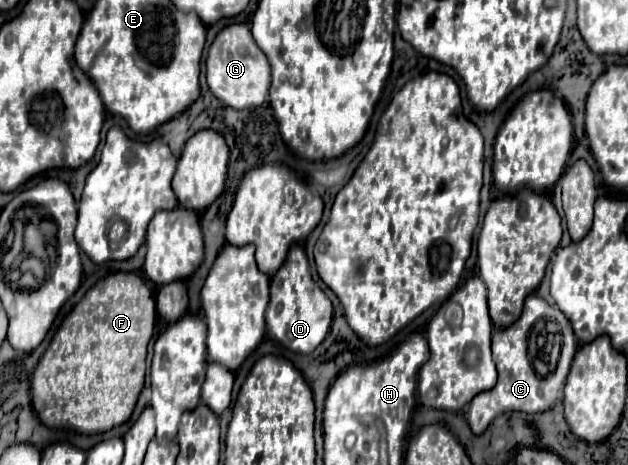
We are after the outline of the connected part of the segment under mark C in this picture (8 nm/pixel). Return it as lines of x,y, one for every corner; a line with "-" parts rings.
529,294
525,298
525,308
523,308
521,318
517,322
513,322
511,326
497,328
493,332
491,348
493,348
493,360
497,364
499,380
491,390
479,392
469,402
467,422
473,430
473,434
483,434
487,430
487,426
493,422
493,418
497,418
499,414
503,414
507,410
521,410
527,414
535,414
535,412
543,412
549,406
553,406
565,386
565,378
569,374
569,364
577,352
577,340
575,340
571,322
557,306
547,304
537,294

